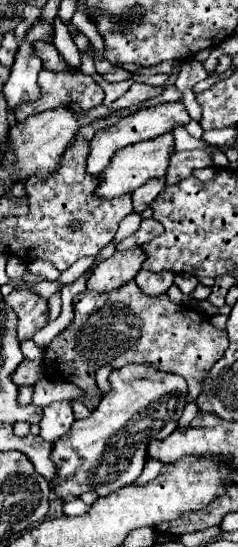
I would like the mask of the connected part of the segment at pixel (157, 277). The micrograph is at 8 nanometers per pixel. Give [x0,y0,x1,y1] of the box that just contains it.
[134,269,174,297]

